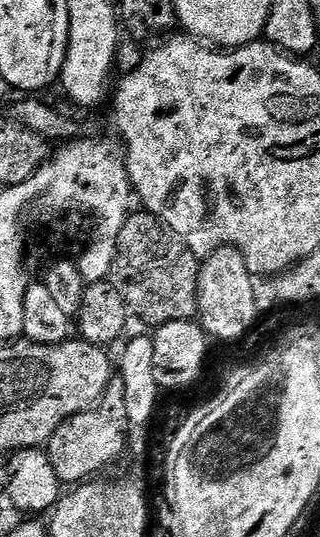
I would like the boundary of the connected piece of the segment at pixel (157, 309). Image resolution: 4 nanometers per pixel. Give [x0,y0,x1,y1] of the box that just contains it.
[109,212,201,327]

